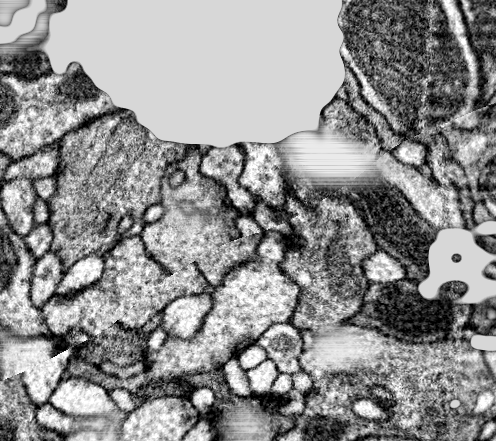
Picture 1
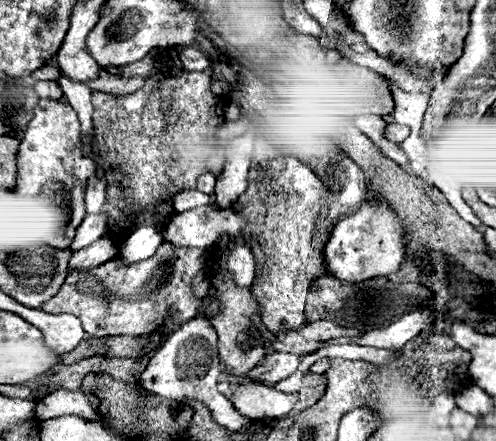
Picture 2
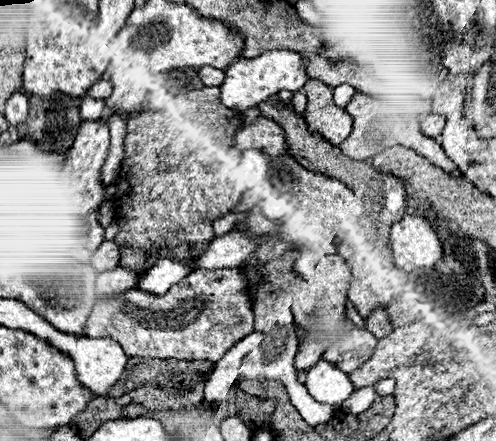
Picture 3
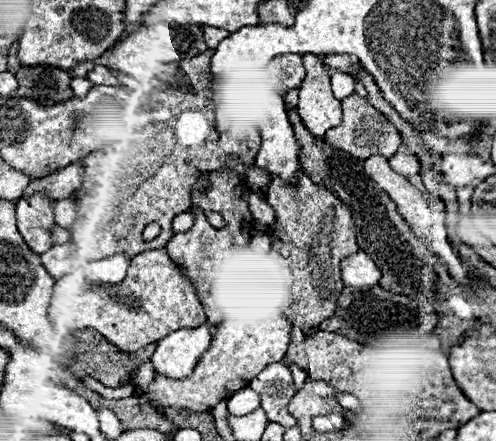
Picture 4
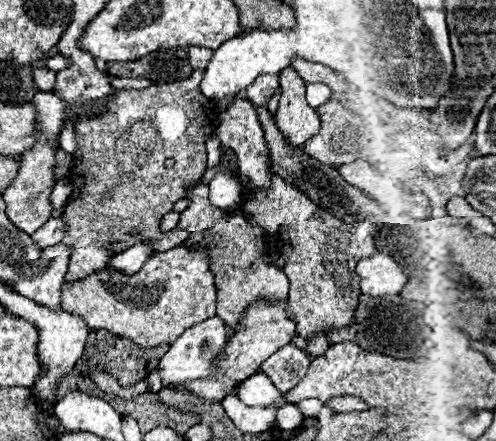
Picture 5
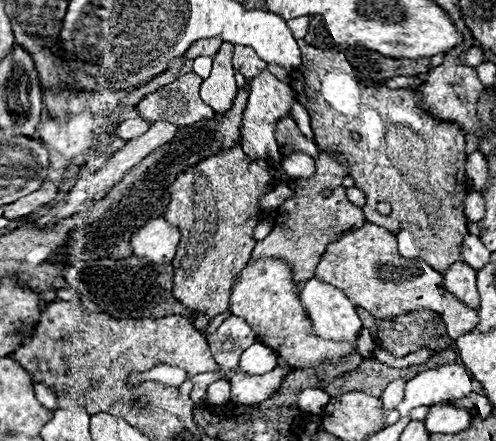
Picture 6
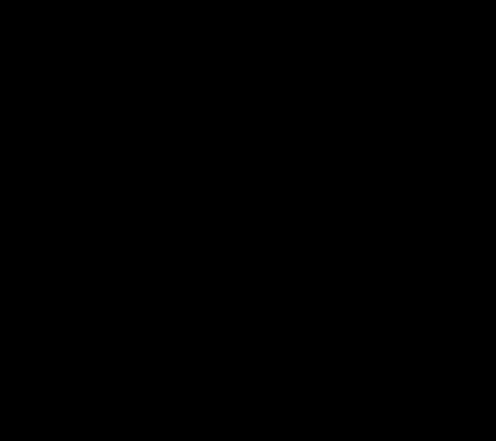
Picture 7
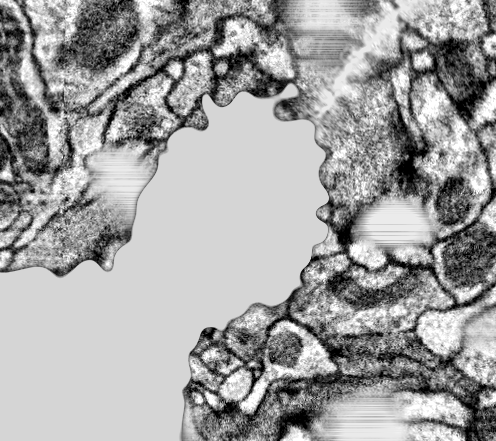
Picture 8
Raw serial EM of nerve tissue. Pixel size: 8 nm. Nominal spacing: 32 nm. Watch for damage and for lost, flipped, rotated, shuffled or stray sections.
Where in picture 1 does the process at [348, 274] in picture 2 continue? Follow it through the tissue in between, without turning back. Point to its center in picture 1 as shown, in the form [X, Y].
[380, 269]

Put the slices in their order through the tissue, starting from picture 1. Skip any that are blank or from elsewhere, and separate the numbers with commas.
1, 4, 6, 5, 3, 8, 2

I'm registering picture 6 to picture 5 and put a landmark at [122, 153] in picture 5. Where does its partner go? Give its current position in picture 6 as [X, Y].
[418, 155]

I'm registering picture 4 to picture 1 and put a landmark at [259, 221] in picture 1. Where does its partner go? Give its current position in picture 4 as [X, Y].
[273, 203]

